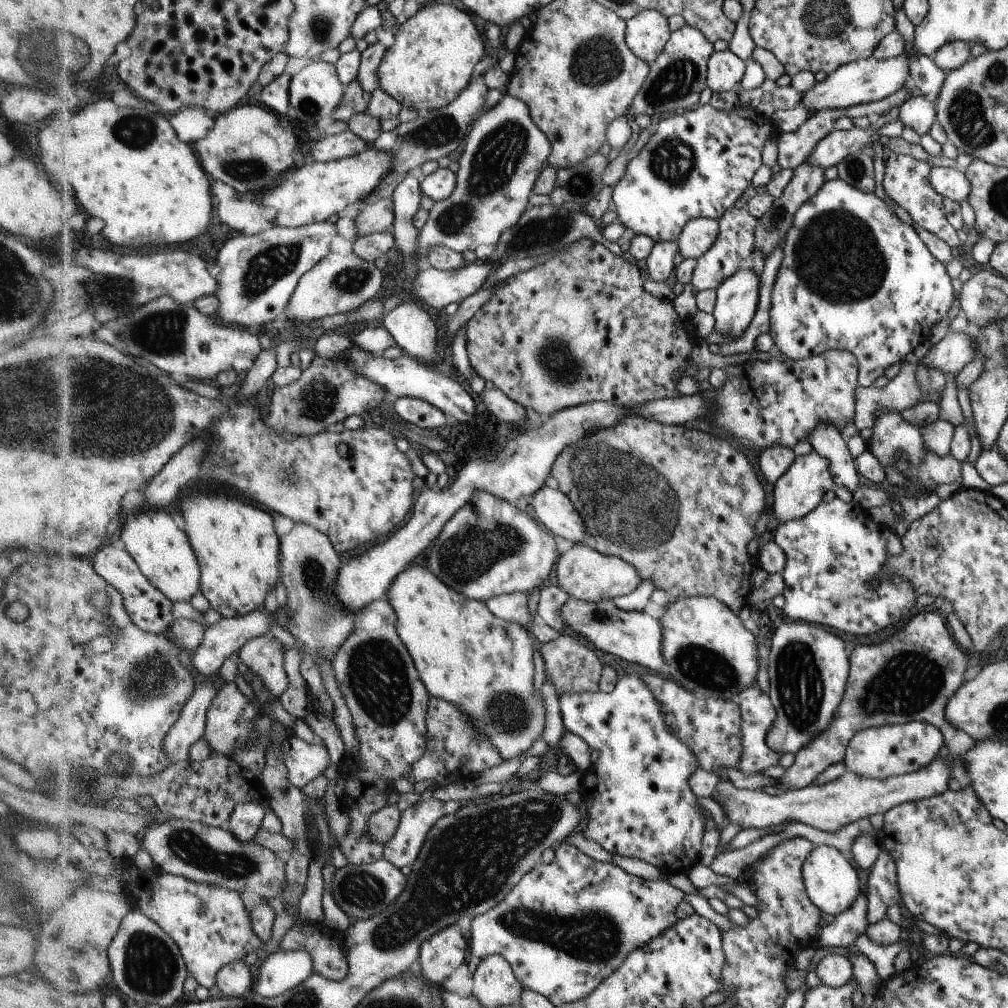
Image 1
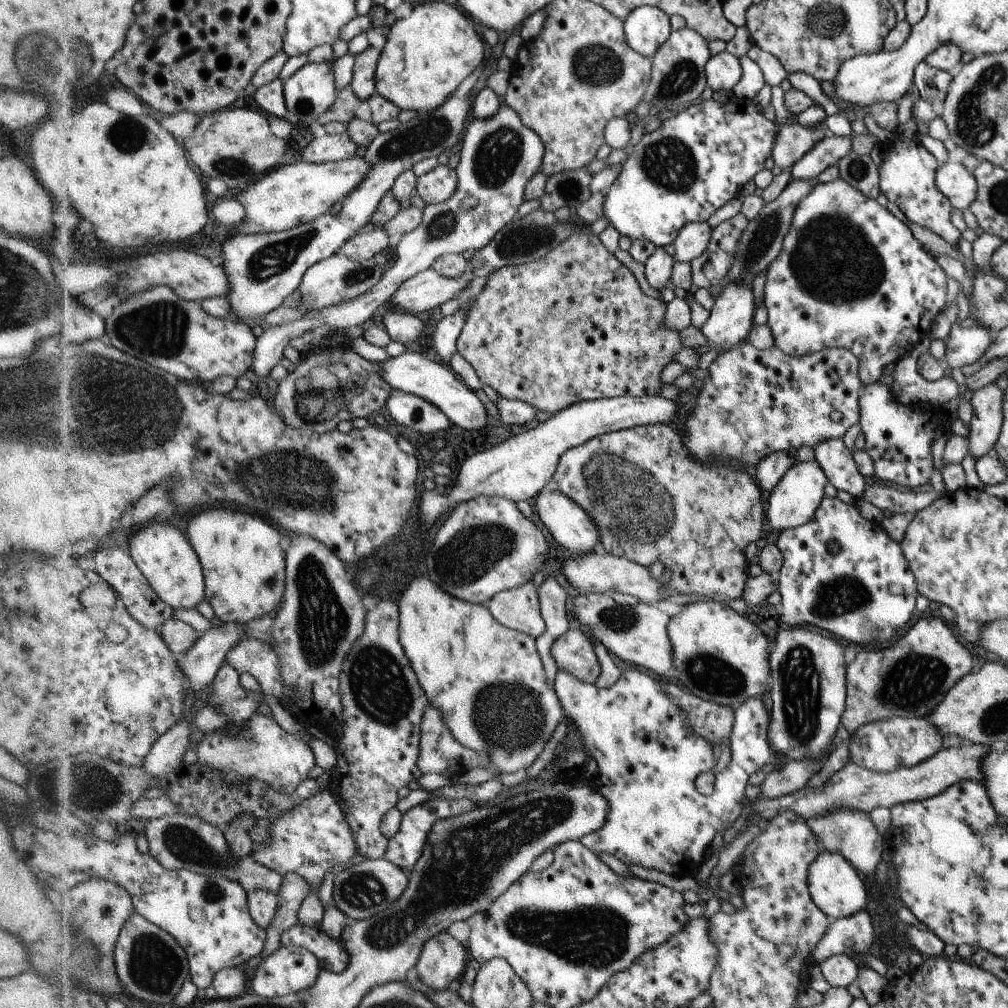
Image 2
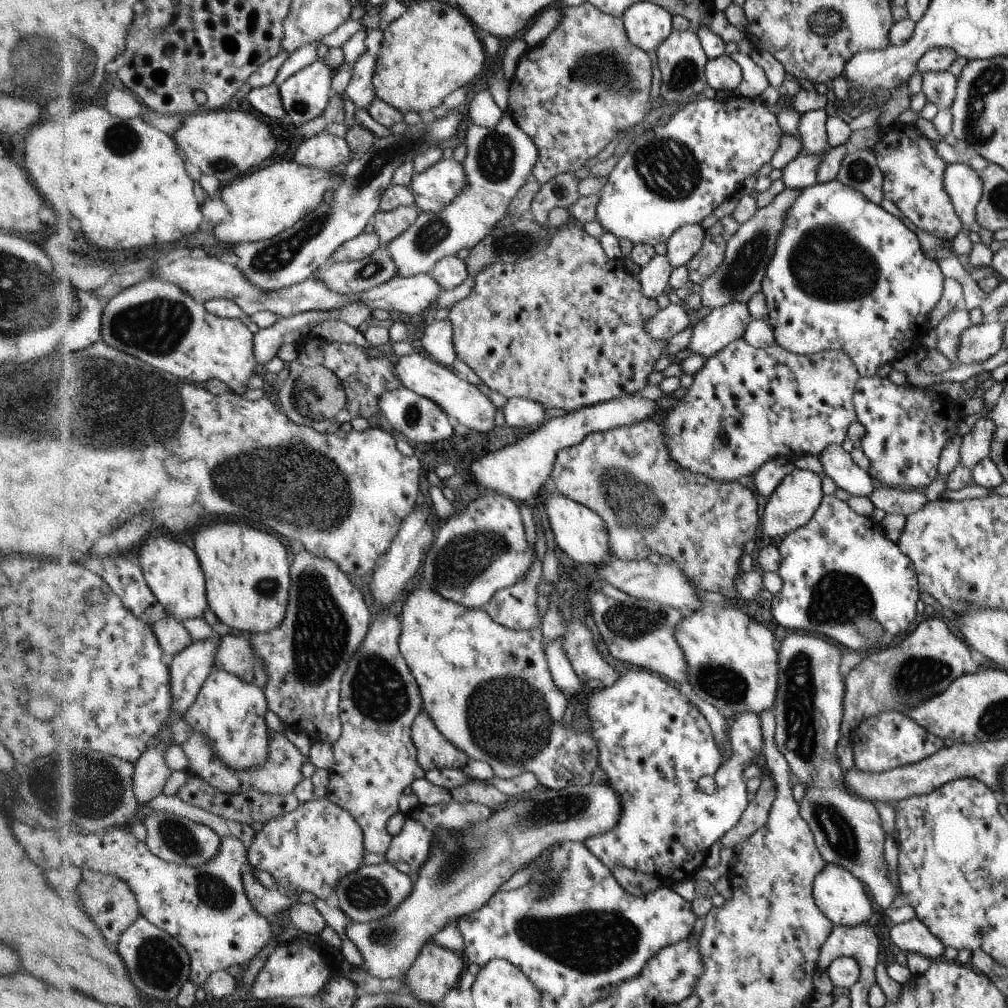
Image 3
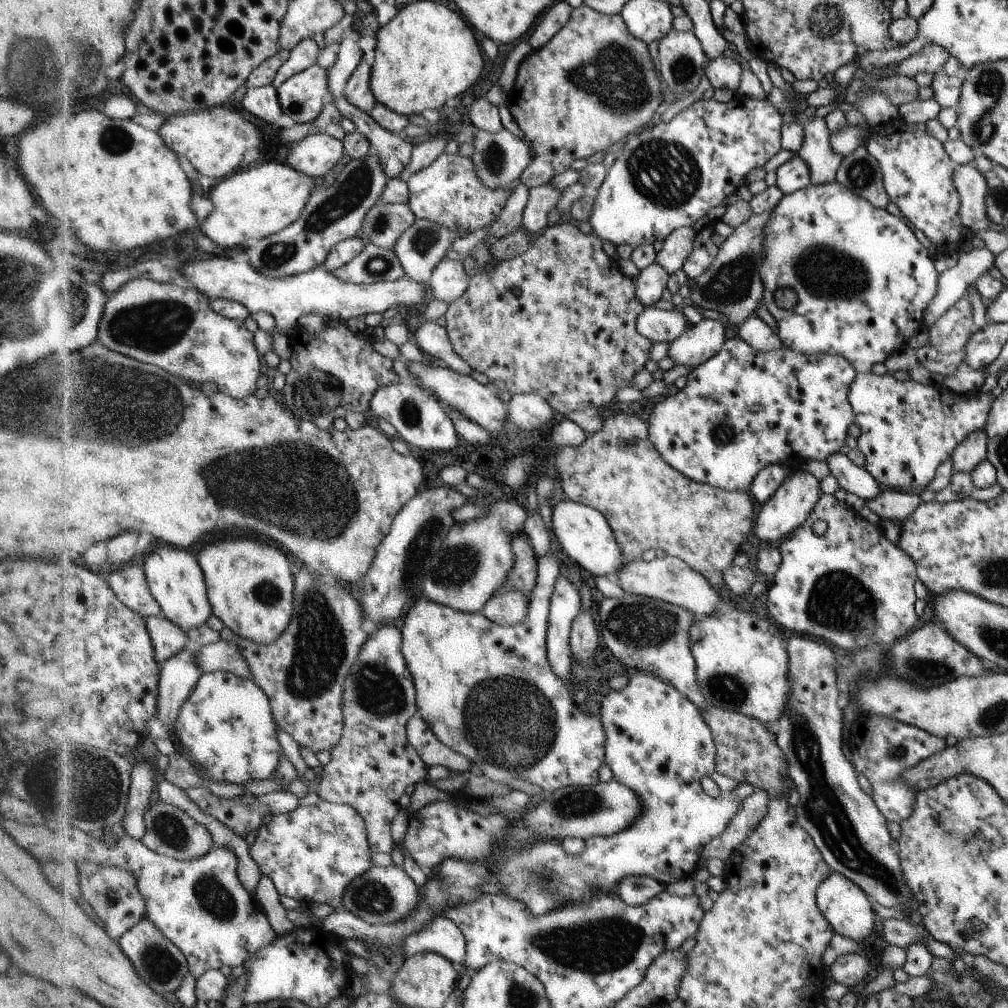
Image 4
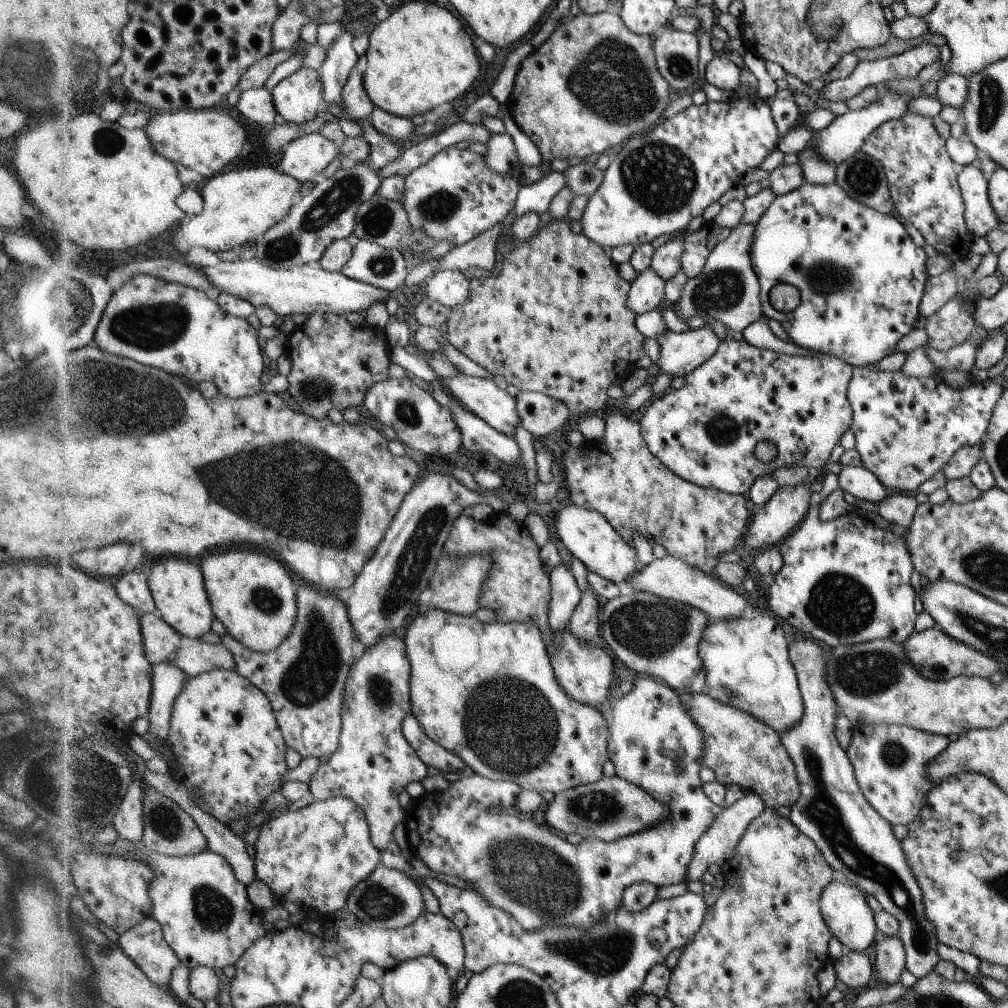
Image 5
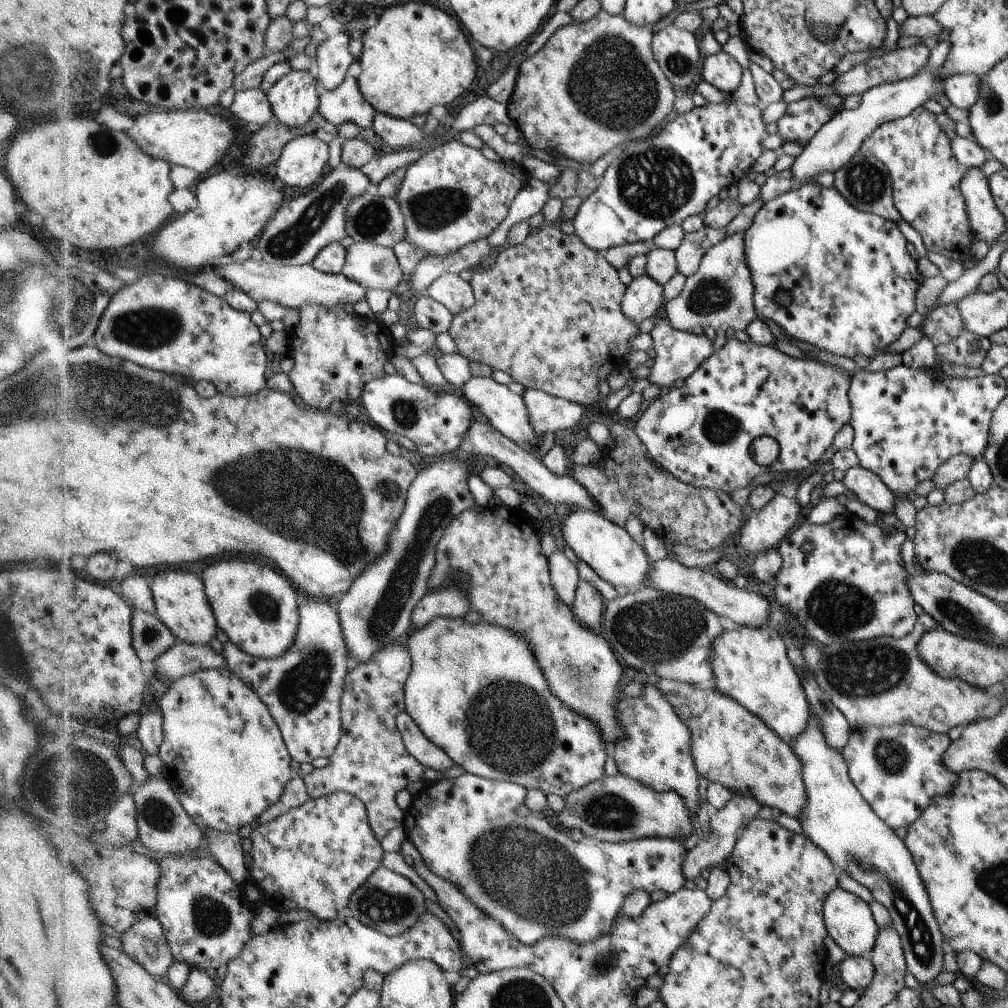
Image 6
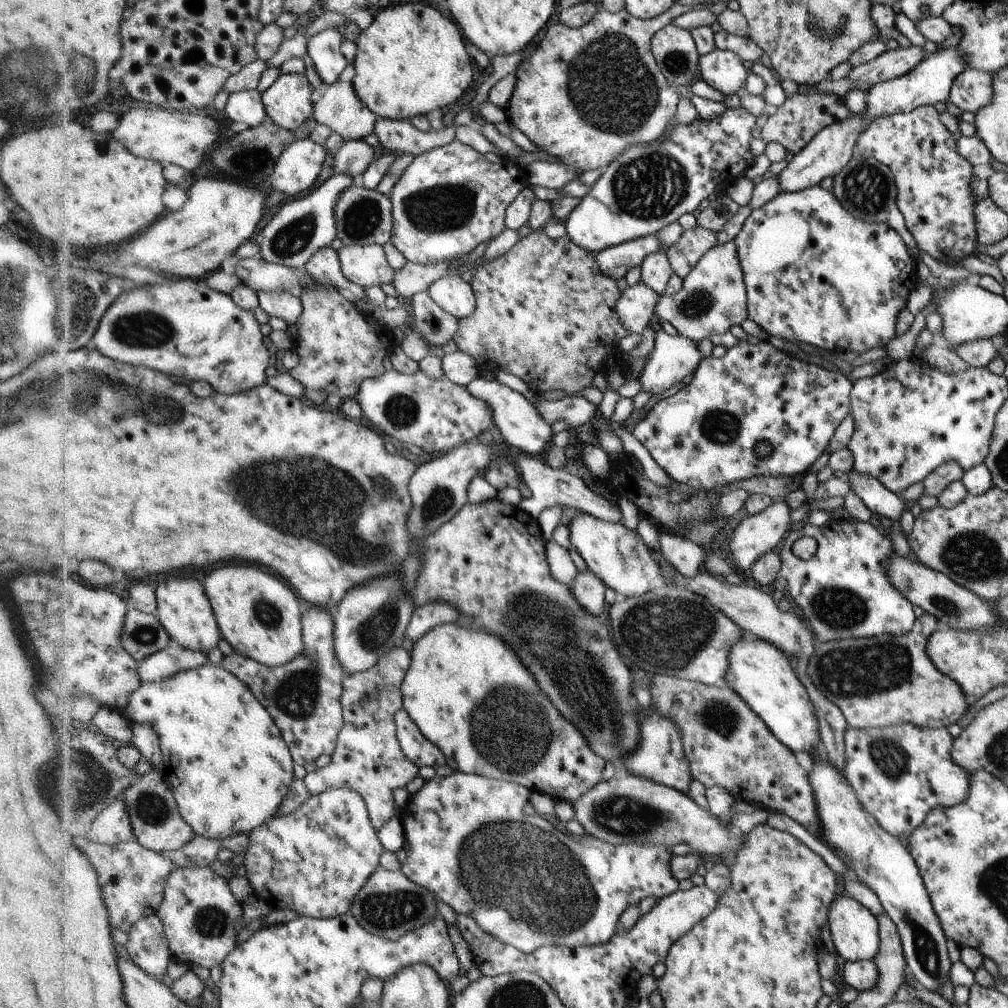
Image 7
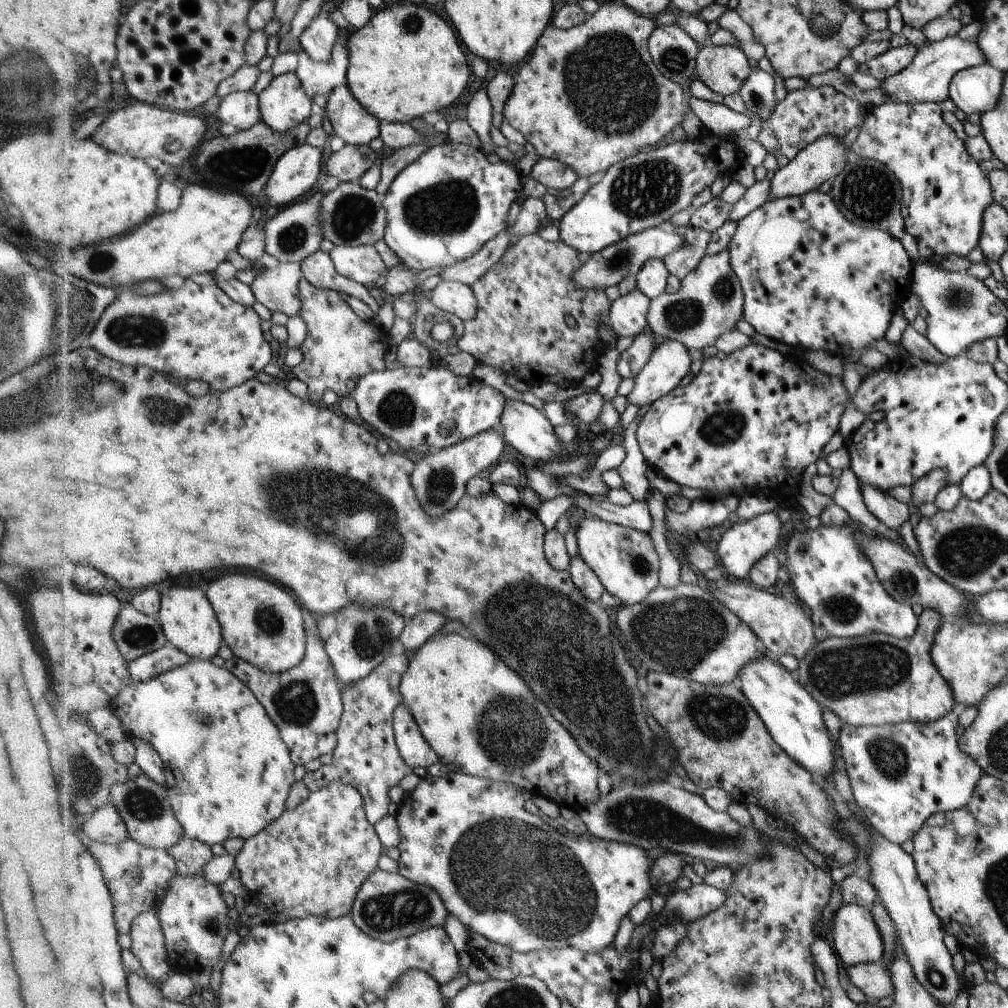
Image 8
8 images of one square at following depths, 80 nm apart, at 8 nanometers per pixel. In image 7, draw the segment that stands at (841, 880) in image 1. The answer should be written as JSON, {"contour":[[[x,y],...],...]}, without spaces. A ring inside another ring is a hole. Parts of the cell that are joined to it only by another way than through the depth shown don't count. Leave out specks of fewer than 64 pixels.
{"contour":[[[836,897],[828,909],[828,922],[837,954],[846,962],[874,960],[878,954],[878,923],[855,898]]]}

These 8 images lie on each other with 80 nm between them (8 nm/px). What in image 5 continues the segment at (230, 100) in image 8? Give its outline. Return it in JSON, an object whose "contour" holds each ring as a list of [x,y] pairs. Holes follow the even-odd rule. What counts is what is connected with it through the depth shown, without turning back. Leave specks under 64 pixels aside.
{"contour":[[[268,87],[243,91],[236,107],[252,122],[276,125],[279,107],[276,106],[275,95],[272,92]]]}

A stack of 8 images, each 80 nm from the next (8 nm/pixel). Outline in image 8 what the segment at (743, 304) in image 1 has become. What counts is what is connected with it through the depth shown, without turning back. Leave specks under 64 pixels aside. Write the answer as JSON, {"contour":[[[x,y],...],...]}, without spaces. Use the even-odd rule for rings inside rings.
{"contour":[[[678,339],[660,340],[644,368],[635,376],[635,386],[626,398],[629,403],[641,407],[658,401],[675,389],[696,366],[694,354],[683,342]]]}

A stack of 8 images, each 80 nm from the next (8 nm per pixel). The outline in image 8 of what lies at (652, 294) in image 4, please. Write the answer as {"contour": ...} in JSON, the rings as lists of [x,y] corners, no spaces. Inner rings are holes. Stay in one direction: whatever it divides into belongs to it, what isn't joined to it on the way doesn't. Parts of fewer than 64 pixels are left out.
{"contour":[[[634,289],[617,298],[612,304],[609,315],[610,328],[618,336],[618,340],[624,337],[637,337],[648,329],[648,314],[652,298],[641,290]]]}

